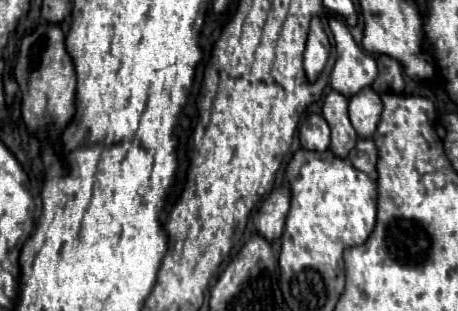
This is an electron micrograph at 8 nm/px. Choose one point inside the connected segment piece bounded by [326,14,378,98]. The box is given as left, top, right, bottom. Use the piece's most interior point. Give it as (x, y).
(354, 69)

